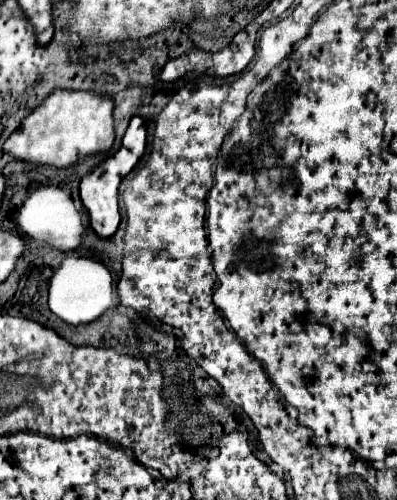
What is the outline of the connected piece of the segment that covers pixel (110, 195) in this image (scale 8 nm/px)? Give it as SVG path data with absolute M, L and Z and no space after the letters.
M134 116L130 120L130 126L124 134L124 142L122 142L122 148L110 156L100 168L96 168L94 172L90 172L88 176L82 178L80 182L80 198L82 198L82 204L84 208L88 210L90 214L90 226L92 230L100 236L100 238L110 238L114 236L114 232L118 230L118 224L120 224L120 210L118 210L118 186L122 182L122 178L132 172L132 168L136 166L136 162L142 158L144 154L144 148L146 148L146 128L144 128L144 120Z

